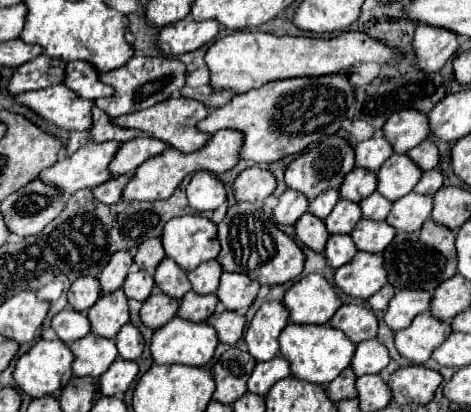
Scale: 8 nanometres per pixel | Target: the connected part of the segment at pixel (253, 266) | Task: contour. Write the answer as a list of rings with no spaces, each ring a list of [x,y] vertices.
[[[235,203],[233,207],[229,207],[225,219],[217,227],[221,243],[221,253],[217,255],[217,261],[223,271],[243,273],[259,285],[269,287],[283,285],[303,271],[303,251],[291,237],[275,227],[273,219],[263,213],[261,203]]]

